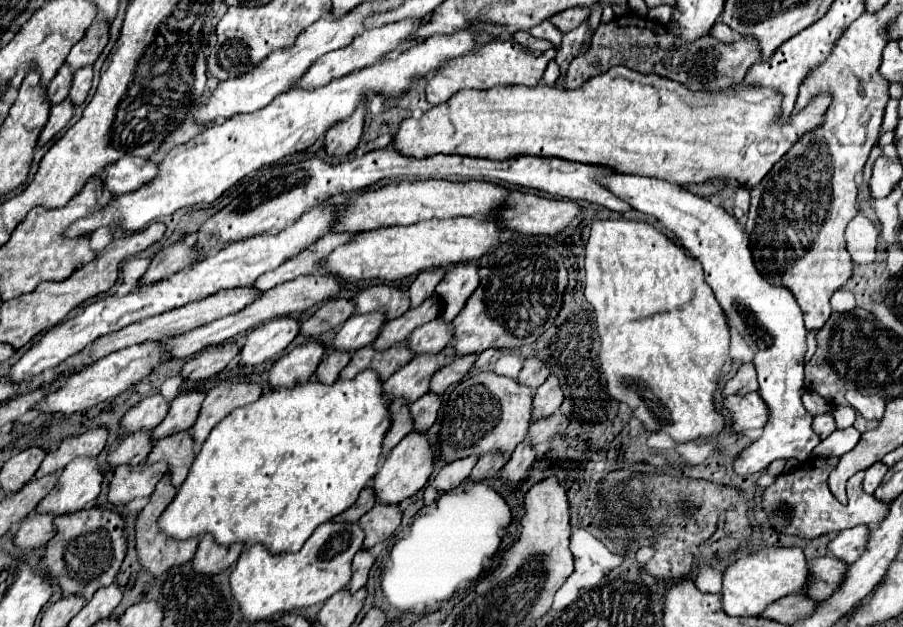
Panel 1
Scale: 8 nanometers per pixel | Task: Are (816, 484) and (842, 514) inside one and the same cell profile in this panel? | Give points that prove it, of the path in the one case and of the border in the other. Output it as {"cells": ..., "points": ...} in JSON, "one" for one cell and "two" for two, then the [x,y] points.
{"cells":"one","points":[[824,505]]}

